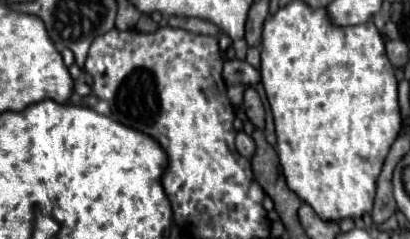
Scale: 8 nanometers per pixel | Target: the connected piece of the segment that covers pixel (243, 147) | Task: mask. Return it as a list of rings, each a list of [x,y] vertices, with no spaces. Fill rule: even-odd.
[[[243,131],[237,133],[237,151],[239,151],[243,157],[247,157],[247,159],[251,159],[251,155],[253,155],[253,151],[255,151],[253,139],[251,139],[247,133],[243,133]]]

